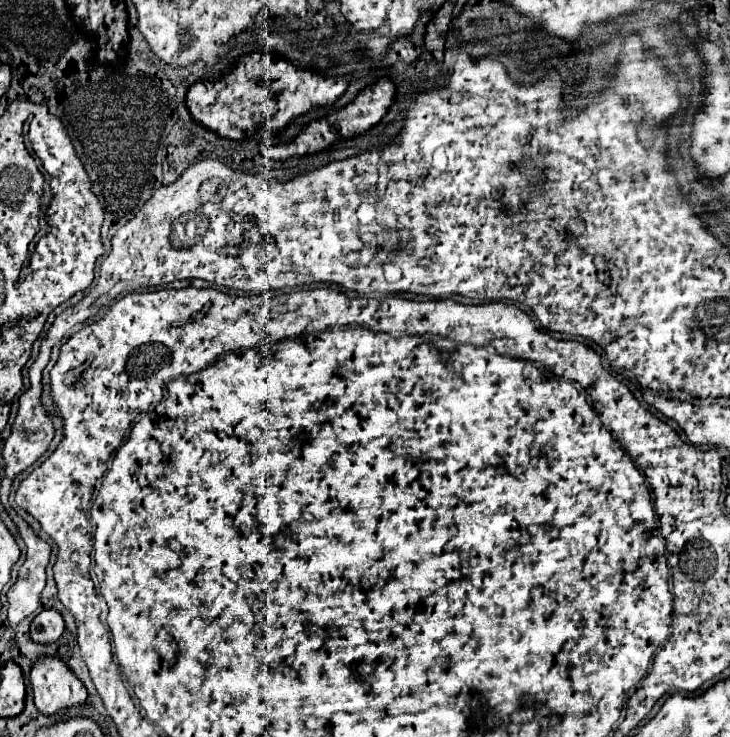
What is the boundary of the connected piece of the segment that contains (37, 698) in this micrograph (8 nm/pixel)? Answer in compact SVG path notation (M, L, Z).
M44 657L32 665L32 689L34 703L40 713L52 717L62 709L82 707L86 703L86 687L78 677L56 657Z

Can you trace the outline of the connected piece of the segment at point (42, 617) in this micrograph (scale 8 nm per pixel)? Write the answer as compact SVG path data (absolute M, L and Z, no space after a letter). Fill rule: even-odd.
M54 609L38 613L34 617L32 625L30 625L30 637L32 637L32 641L42 643L42 645L54 643L56 639L60 639L62 633L64 633L64 619Z

